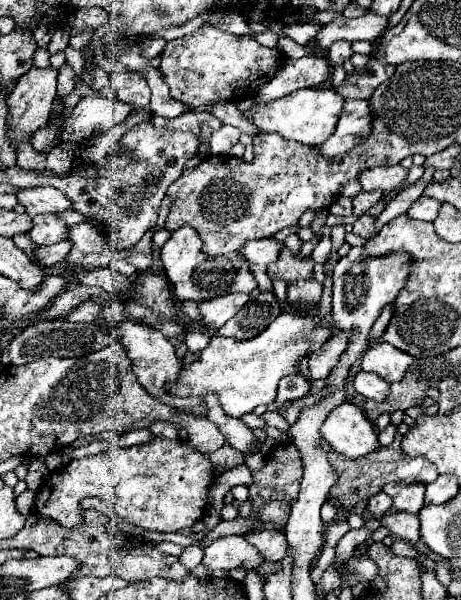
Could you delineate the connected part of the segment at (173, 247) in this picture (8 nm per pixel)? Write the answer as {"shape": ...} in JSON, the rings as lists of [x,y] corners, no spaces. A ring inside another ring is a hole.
{"shape":[[[180,227],[170,235],[170,239],[160,249],[160,261],[164,267],[166,279],[170,281],[178,301],[202,303],[206,299],[226,295],[232,281],[236,279],[236,271],[234,271],[230,259],[226,259],[224,255],[210,257],[210,255],[202,253],[200,247],[202,247],[202,241],[196,235],[196,231],[192,227]]]}

